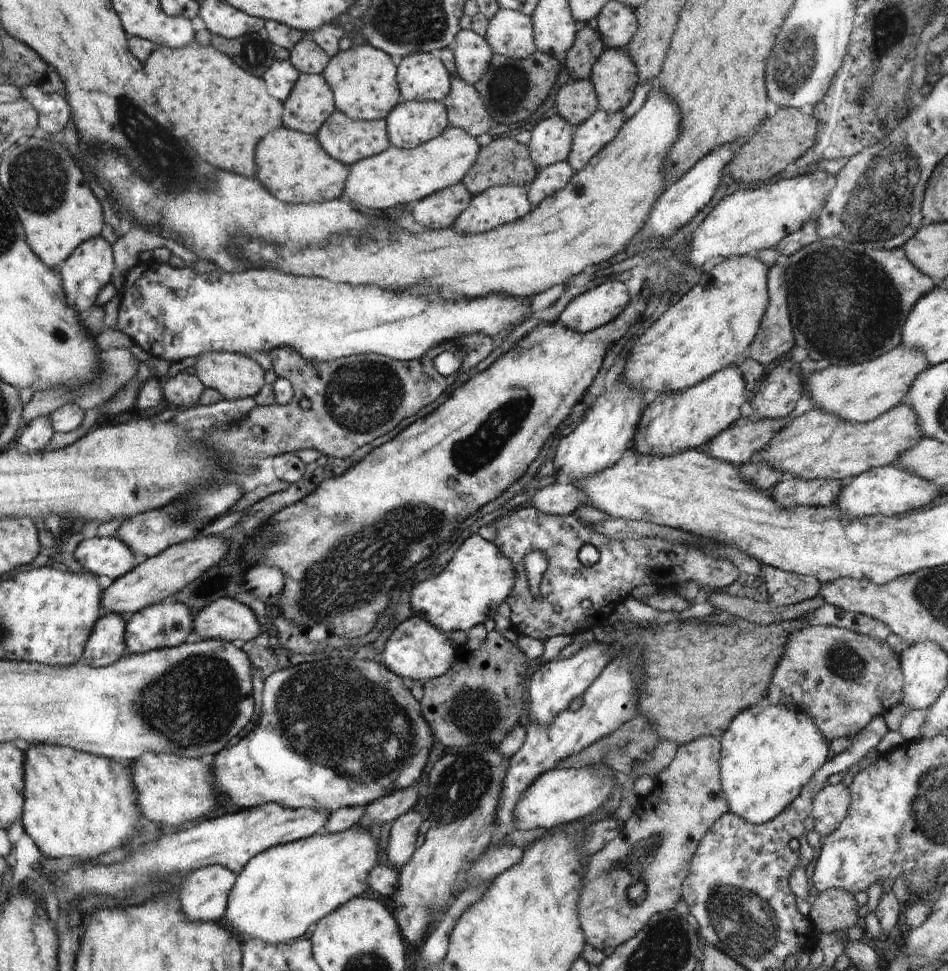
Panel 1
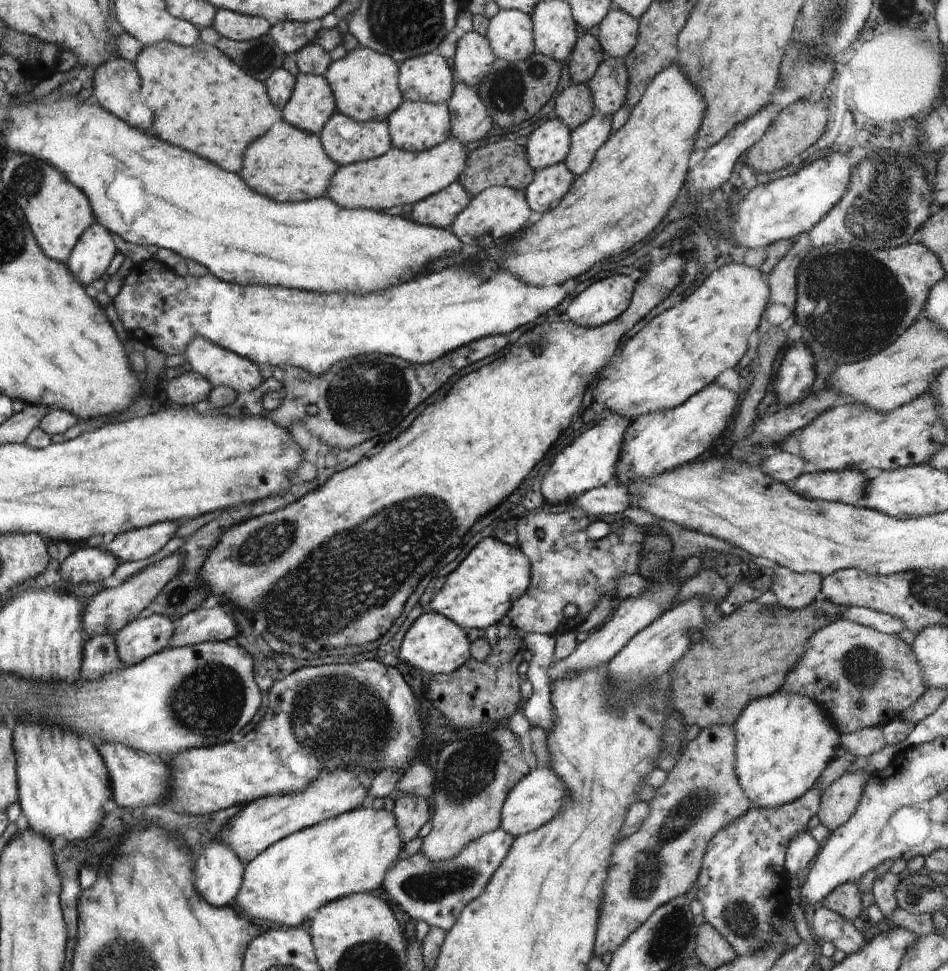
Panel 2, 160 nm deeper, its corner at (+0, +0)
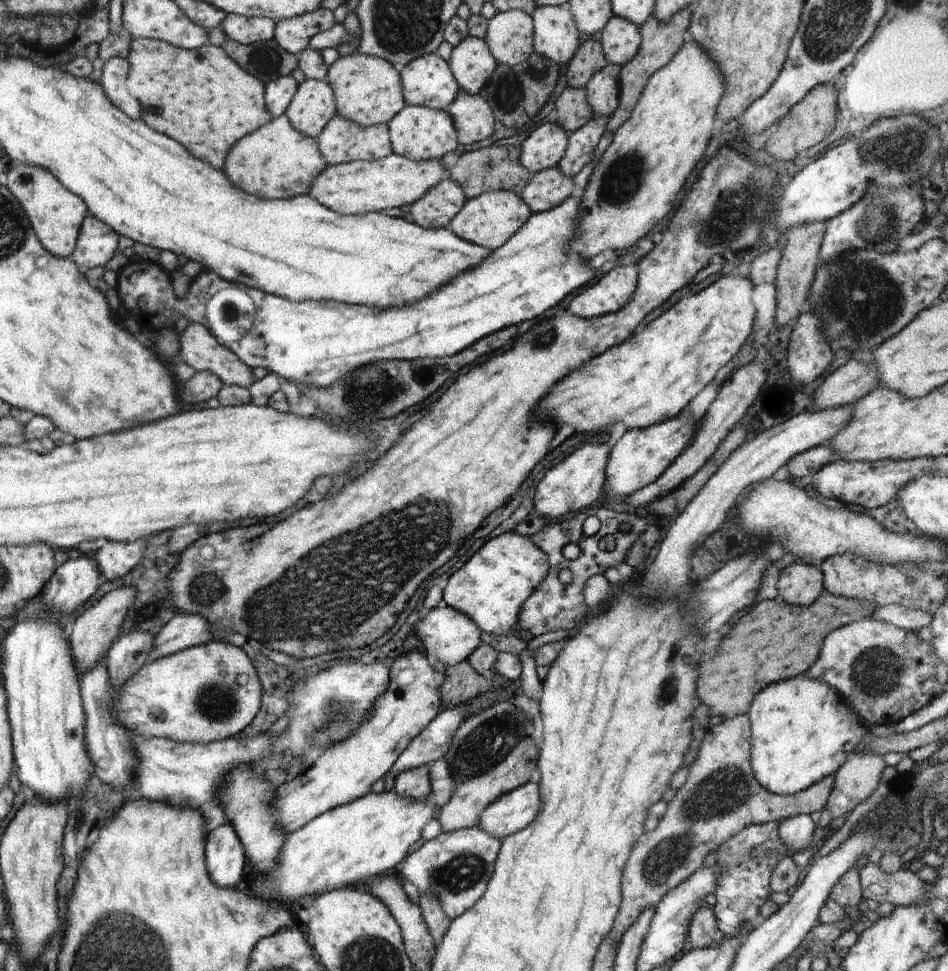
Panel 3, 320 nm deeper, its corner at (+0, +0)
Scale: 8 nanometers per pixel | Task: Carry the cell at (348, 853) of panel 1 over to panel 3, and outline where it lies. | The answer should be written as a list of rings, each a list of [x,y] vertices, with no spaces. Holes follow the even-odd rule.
[[[390,790],[390,792],[380,792],[379,794],[375,794],[372,791],[368,792],[368,795],[362,796],[362,798],[358,800],[354,800],[350,802],[350,804],[344,804],[343,806],[338,806],[338,808],[334,808],[328,812],[324,812],[321,816],[314,818],[311,822],[308,822],[303,828],[292,832],[292,834],[287,834],[286,840],[284,840],[284,844],[282,844],[282,848],[280,848],[280,863],[276,864],[276,866],[272,866],[272,872],[266,873],[266,876],[262,876],[264,878],[264,886],[262,886],[262,892],[260,892],[260,896],[265,896],[270,898],[269,896],[277,892],[278,896],[282,898],[282,902],[285,900],[290,900],[295,905],[295,908],[298,911],[300,910],[300,906],[298,903],[306,896],[317,897],[322,894],[322,892],[328,892],[328,890],[332,890],[332,888],[354,888],[354,887],[363,887],[370,882],[372,878],[378,878],[378,876],[384,876],[390,872],[396,871],[397,867],[406,859],[408,852],[410,852],[410,846],[421,838],[423,828],[430,822],[430,820],[436,818],[437,808],[435,804],[432,802],[431,797],[424,800],[410,800],[410,798],[402,798],[398,794],[396,794],[395,790]]]

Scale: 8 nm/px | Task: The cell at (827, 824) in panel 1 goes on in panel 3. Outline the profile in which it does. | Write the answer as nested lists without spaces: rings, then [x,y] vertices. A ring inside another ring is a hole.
[[[864,752],[852,754],[849,760],[844,762],[835,773],[833,790],[823,810],[826,810],[832,816],[832,819],[853,811],[856,806],[868,799],[877,789],[886,767],[882,755],[874,754],[874,752],[870,752],[870,754],[864,754]]]

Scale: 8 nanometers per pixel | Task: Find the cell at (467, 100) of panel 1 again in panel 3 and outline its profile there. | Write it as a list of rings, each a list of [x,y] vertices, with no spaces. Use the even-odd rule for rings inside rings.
[[[460,90],[446,108],[456,128],[459,144],[476,144],[494,133],[495,118],[484,97]]]

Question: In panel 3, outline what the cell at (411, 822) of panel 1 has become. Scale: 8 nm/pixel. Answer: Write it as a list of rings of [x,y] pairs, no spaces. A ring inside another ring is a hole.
[[[429,764],[418,766],[412,770],[404,770],[395,778],[395,792],[402,798],[410,800],[424,800],[430,798],[430,770]]]

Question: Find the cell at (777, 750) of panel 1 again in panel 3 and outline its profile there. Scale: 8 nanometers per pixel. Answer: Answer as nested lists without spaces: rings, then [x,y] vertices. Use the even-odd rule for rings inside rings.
[[[808,676],[780,680],[754,696],[747,712],[750,722],[750,766],[756,782],[778,796],[790,796],[835,774],[853,754],[856,744],[870,733],[870,727],[852,712],[848,702],[828,684]]]

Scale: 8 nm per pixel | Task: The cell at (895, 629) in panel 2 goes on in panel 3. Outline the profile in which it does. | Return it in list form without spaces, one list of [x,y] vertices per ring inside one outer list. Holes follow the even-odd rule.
[[[885,605],[872,610],[872,616],[869,617],[878,622],[892,624],[900,630],[918,632],[921,628],[928,627],[932,621],[932,614],[916,608],[904,608],[904,606]]]

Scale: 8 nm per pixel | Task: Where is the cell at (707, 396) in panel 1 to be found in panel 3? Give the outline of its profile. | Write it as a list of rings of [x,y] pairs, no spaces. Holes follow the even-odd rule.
[[[685,409],[675,418],[656,424],[656,426],[647,426],[644,430],[628,429],[624,436],[612,446],[608,466],[606,466],[606,484],[604,484],[606,492],[603,503],[615,508],[625,505],[626,498],[632,492],[653,484],[684,452],[684,448],[692,444],[692,440],[696,438],[700,420],[691,420],[688,412],[683,413]]]

